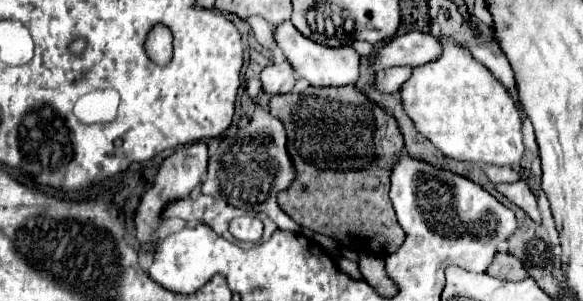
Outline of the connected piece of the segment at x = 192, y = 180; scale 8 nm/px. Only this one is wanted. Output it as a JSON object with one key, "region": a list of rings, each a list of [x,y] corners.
{"region":[[[193,143],[193,145],[185,145],[185,147],[179,147],[173,155],[165,157],[161,167],[159,167],[159,173],[155,177],[155,183],[153,187],[143,195],[141,199],[141,205],[137,209],[137,215],[135,215],[135,223],[137,223],[137,239],[141,245],[147,245],[151,241],[151,235],[153,231],[157,229],[157,225],[161,223],[161,211],[163,207],[173,201],[173,199],[181,199],[181,197],[187,197],[191,193],[193,187],[197,187],[201,183],[201,175],[205,175],[207,171],[207,145],[205,143]]]}

